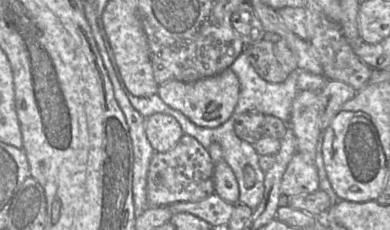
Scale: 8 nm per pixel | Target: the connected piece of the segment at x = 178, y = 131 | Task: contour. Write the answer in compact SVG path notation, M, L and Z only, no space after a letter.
M155 113L147 117L145 132L155 152L171 150L184 135L180 123L165 113Z

